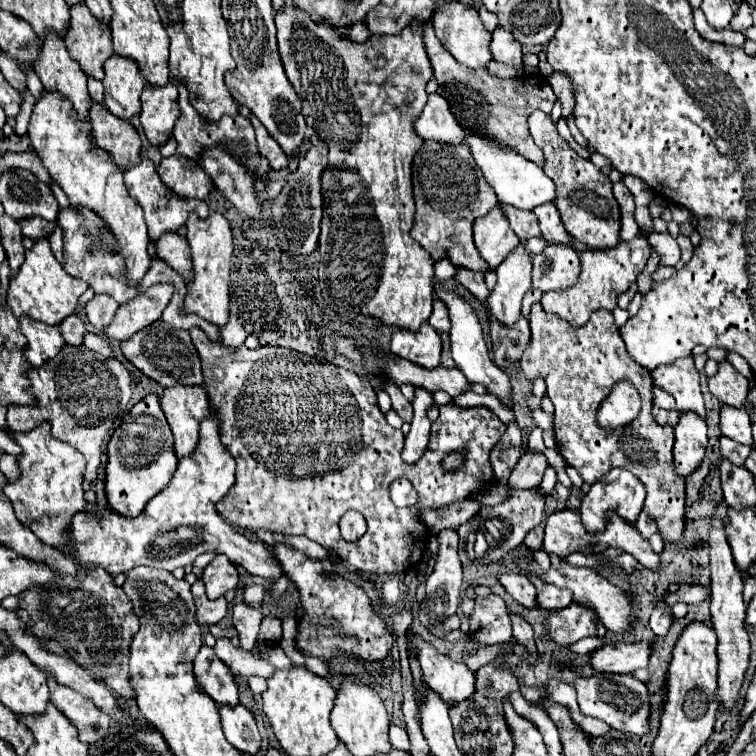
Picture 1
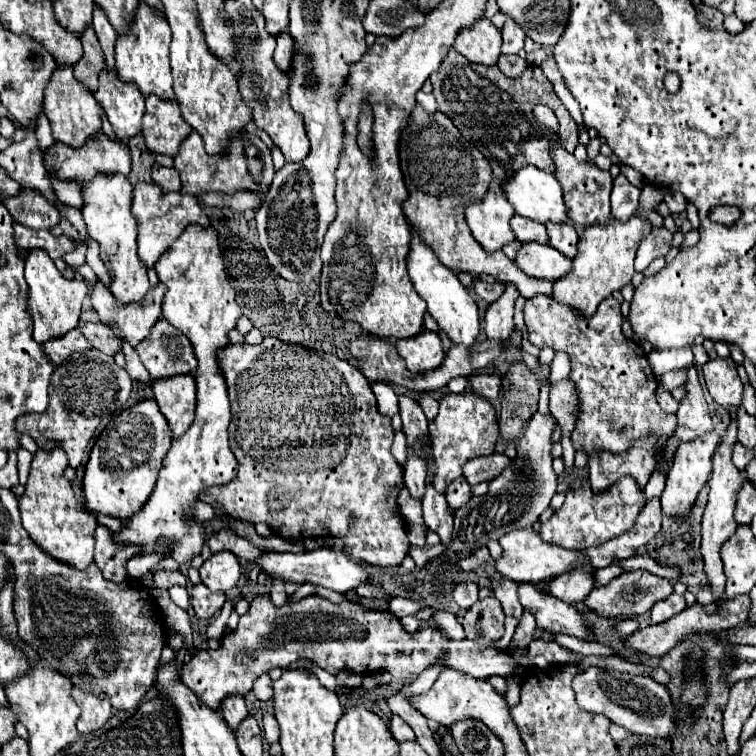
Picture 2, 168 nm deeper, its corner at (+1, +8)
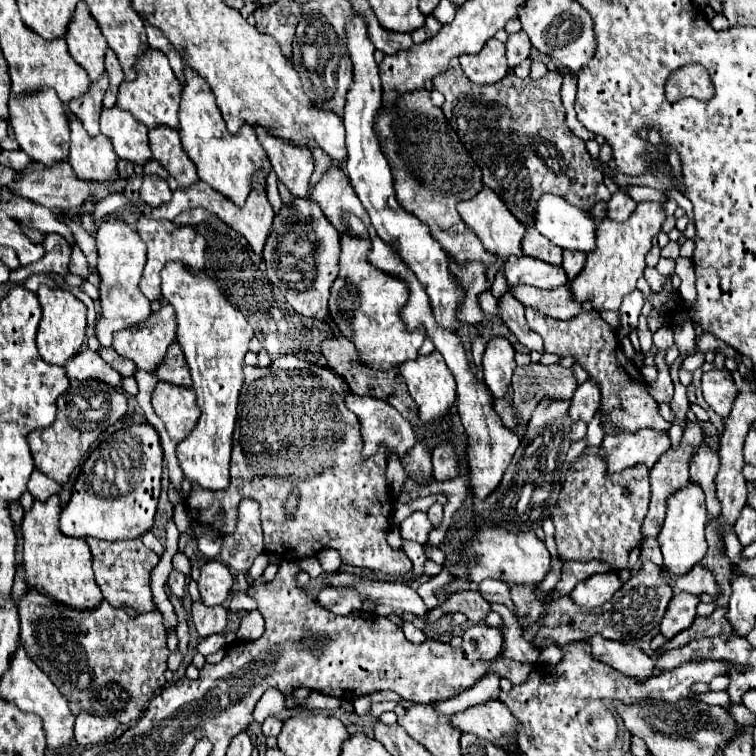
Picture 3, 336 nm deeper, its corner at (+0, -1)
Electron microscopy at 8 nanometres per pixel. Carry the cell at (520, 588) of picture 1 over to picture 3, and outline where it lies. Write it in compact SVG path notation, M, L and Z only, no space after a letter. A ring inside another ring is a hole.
M592 635L584 643L590 645L592 657L620 669L624 675L640 677L640 679L646 679L652 675L652 667L654 667L652 657L648 657L644 651L640 651L634 645L610 641L600 635Z

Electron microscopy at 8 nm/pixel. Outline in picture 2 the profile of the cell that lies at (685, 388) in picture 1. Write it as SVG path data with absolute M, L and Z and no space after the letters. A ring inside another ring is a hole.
M695 366L687 368L687 374L689 374L689 382L685 384L687 396L679 402L677 430L675 430L675 436L679 436L681 442L691 442L713 430L713 422L709 416L707 402L703 398L701 384L697 380Z

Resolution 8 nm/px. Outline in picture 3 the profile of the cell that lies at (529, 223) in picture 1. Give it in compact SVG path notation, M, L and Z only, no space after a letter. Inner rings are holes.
M526 229L524 239L522 239L522 253L542 259L546 263L552 265L560 265L562 263L562 249L552 245L546 237L542 237L540 233L536 233L536 229Z

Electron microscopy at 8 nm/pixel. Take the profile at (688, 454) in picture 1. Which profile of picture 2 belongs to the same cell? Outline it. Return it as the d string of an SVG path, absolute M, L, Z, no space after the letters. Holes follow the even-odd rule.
M711 431L707 436L697 438L697 440L693 440L693 442L683 442L683 444L677 448L673 466L671 466L669 474L667 474L665 490L663 490L663 494L661 494L663 514L667 514L667 516L673 518L673 520L681 520L681 518L687 518L687 516L691 514L691 508L693 508L693 504L695 504L695 500L697 500L699 490L705 486L705 482L707 482L709 476L711 476L711 456L713 456L717 444L719 444L719 434L715 431Z

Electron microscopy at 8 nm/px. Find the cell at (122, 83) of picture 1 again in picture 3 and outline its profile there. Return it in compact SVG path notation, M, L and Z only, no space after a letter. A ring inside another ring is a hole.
M116 105L112 109L102 109L100 131L110 137L114 151L120 159L132 161L136 165L144 165L152 159L148 147L148 127L140 125L124 109Z

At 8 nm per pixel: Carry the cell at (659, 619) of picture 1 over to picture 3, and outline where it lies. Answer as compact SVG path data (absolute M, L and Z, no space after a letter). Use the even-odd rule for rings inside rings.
M674 593L674 597L666 609L666 615L660 623L660 633L666 639L672 639L676 633L680 633L688 625L692 625L694 617L696 617L696 605L698 603L700 603L698 595Z

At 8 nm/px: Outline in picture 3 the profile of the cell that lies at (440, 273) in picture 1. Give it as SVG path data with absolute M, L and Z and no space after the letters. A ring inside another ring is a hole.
M490 291L478 295L478 303L486 315L496 315L496 297Z

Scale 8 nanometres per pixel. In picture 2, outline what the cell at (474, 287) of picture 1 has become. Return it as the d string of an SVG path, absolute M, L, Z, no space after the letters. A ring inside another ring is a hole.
M477 280L475 282L475 292L477 296L481 296L483 300L487 300L489 304L499 300L499 296L503 294L503 284L501 282L493 282L493 284L487 284L483 280Z

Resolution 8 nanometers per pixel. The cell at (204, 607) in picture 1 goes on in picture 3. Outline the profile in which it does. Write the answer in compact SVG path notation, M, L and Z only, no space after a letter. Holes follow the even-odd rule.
M194 601L192 603L192 621L196 625L196 631L202 637L208 637L212 633L222 633L228 621L228 611L222 605L216 607L208 607L202 601Z

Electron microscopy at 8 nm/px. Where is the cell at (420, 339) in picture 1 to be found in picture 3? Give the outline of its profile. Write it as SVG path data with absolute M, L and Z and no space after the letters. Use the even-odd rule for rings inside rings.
M432 351L430 355L420 355L414 361L406 361L400 365L400 375L404 377L410 395L418 403L418 415L424 423L430 423L434 419L440 419L450 405L456 399L456 381L450 373L450 369L444 363L444 357L440 357L438 351Z

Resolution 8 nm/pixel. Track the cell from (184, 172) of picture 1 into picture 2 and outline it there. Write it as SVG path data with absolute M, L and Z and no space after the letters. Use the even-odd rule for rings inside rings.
M153 164L151 168L151 178L155 184L161 186L163 194L167 192L177 192L181 188L181 180L179 180L179 174L175 172L175 168L165 168L165 166L159 166L159 164Z

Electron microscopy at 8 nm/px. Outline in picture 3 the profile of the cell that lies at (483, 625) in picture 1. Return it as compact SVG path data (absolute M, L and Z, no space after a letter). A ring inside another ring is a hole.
M476 623L468 627L462 635L462 649L470 661L490 661L500 655L502 633L498 627L488 627L484 623Z

